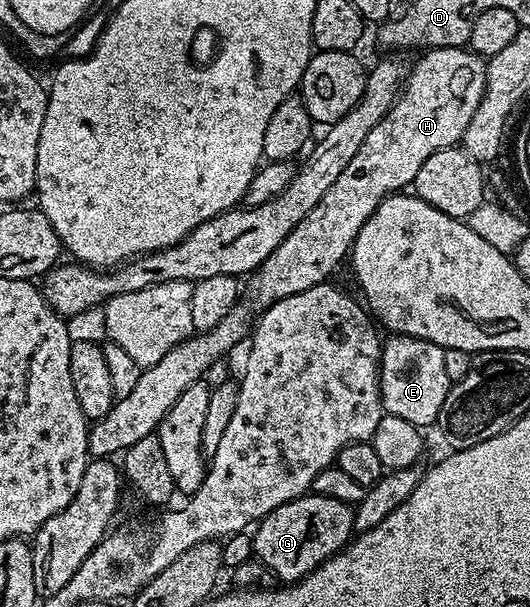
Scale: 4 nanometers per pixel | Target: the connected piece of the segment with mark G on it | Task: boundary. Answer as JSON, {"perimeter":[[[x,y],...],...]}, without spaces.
{"perimeter":[[[309,493],[286,505],[278,505],[255,524],[251,532],[252,554],[263,561],[281,584],[298,583],[330,558],[347,547],[354,535],[354,511],[334,497]]]}

